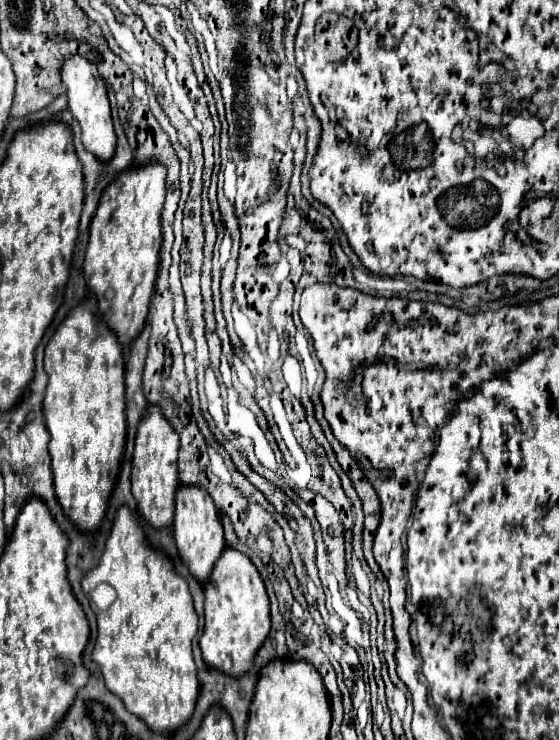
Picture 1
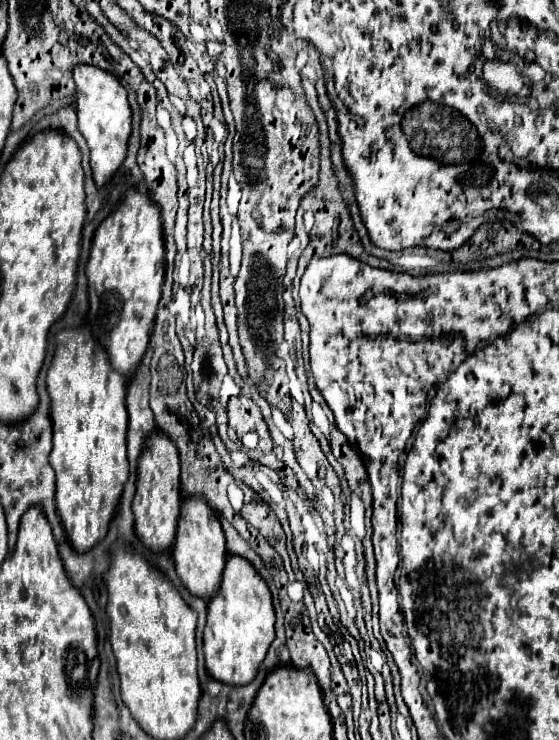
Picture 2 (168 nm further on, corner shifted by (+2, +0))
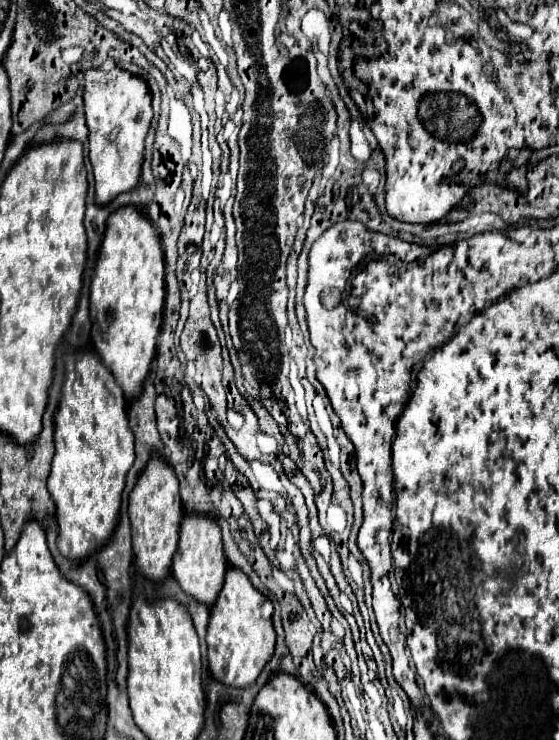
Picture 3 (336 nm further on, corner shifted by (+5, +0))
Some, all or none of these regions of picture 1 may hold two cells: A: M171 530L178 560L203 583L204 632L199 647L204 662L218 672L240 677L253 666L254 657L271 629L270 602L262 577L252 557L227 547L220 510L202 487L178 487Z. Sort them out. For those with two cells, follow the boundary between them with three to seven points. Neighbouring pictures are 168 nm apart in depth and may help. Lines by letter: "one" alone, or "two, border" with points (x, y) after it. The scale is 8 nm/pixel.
A: two, border (227, 547), (215, 560), (205, 583)

